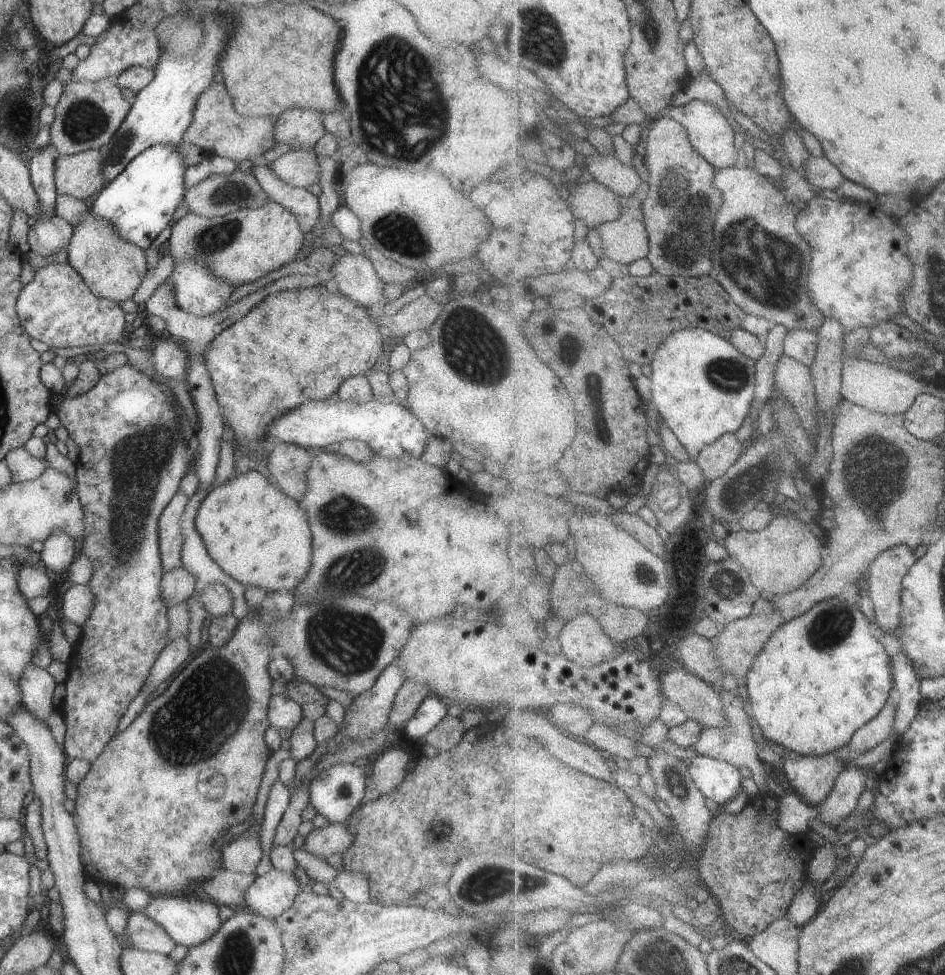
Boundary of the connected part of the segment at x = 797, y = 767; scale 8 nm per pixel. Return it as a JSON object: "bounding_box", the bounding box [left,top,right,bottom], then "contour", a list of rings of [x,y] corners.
{"bounding_box":[782,753,845,807],"contour":[[[835,753],[782,760],[783,771],[793,791],[810,805],[818,807],[836,786],[836,780],[844,770],[845,762],[839,761]]]}

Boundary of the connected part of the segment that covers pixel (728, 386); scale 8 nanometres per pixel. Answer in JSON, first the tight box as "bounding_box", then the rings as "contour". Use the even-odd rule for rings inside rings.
{"bounding_box":[652,330,756,461],"contour":[[[687,330],[687,332],[676,332],[672,337],[664,342],[664,345],[655,353],[652,366],[652,402],[653,406],[658,411],[659,416],[669,425],[669,428],[675,433],[679,442],[685,446],[690,452],[690,457],[693,461],[696,460],[697,455],[709,445],[720,440],[727,433],[736,433],[749,418],[751,408],[756,396],[756,362],[745,356],[731,341],[725,340],[723,337],[716,335],[714,332],[707,332],[707,330]]]}

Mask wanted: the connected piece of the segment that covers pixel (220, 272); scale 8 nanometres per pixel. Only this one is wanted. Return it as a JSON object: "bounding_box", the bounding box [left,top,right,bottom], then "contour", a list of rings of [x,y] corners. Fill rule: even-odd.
{"bounding_box":[163,200,302,290],"contour":[[[268,200],[257,209],[239,209],[222,217],[207,218],[187,212],[173,221],[168,246],[163,252],[170,254],[173,262],[185,258],[203,263],[211,275],[234,290],[237,286],[253,282],[257,278],[265,276],[267,272],[295,259],[302,244],[302,235],[295,215],[285,210],[280,204]]]}

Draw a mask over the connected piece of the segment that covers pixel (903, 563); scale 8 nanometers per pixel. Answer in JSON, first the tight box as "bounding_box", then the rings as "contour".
{"bounding_box":[866,544,918,635],"contour":[[[903,544],[886,550],[870,567],[866,588],[874,604],[876,628],[880,632],[892,635],[897,628],[900,628],[902,624],[903,581],[917,561],[918,559],[913,556],[913,550]]]}

